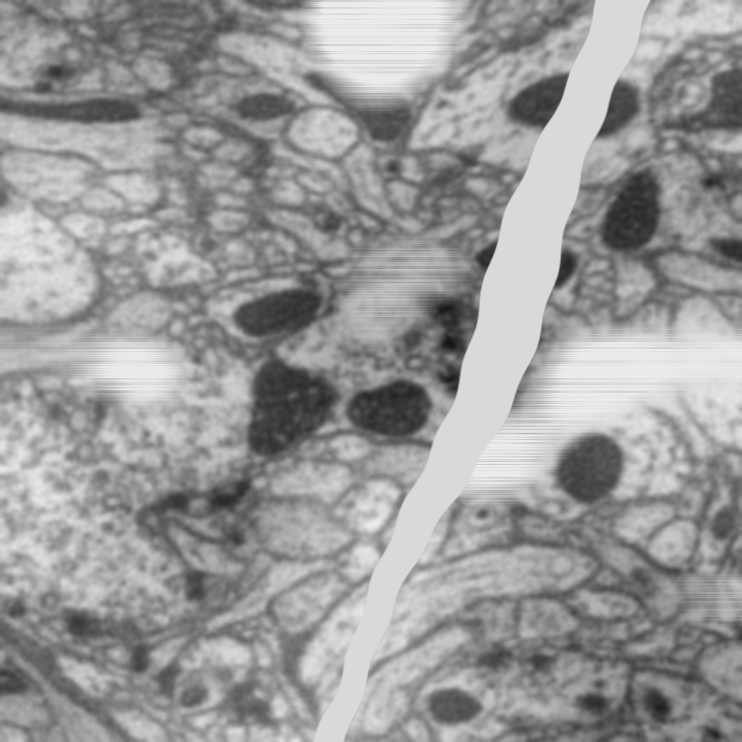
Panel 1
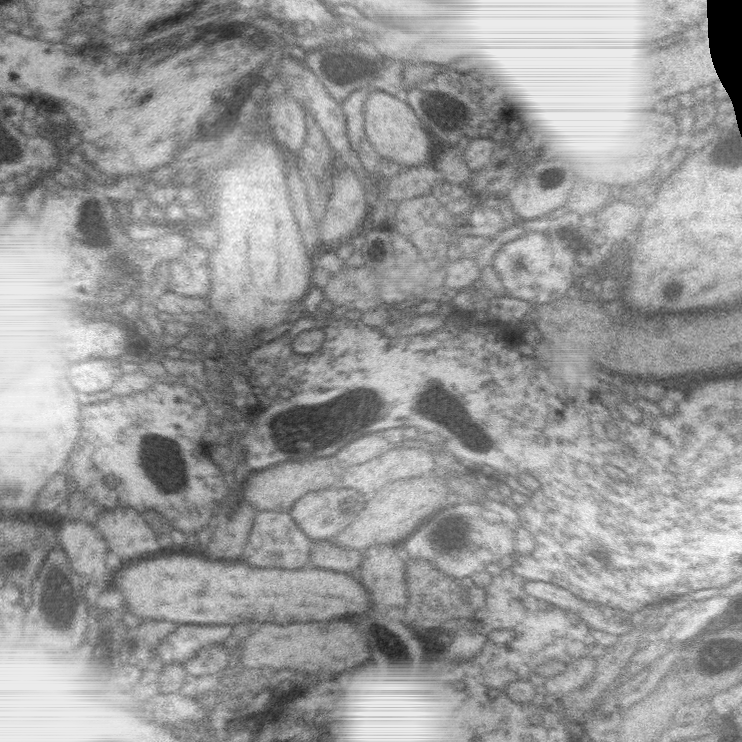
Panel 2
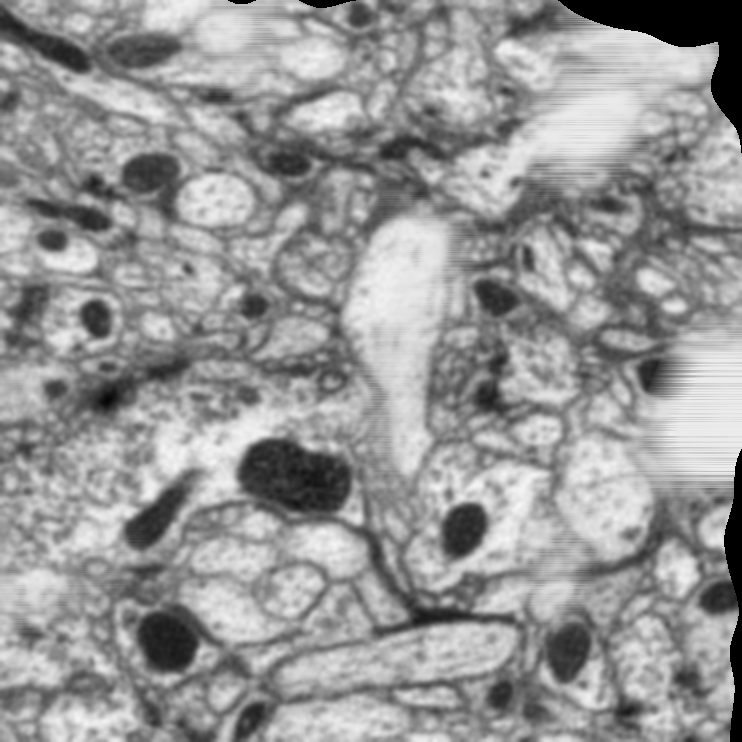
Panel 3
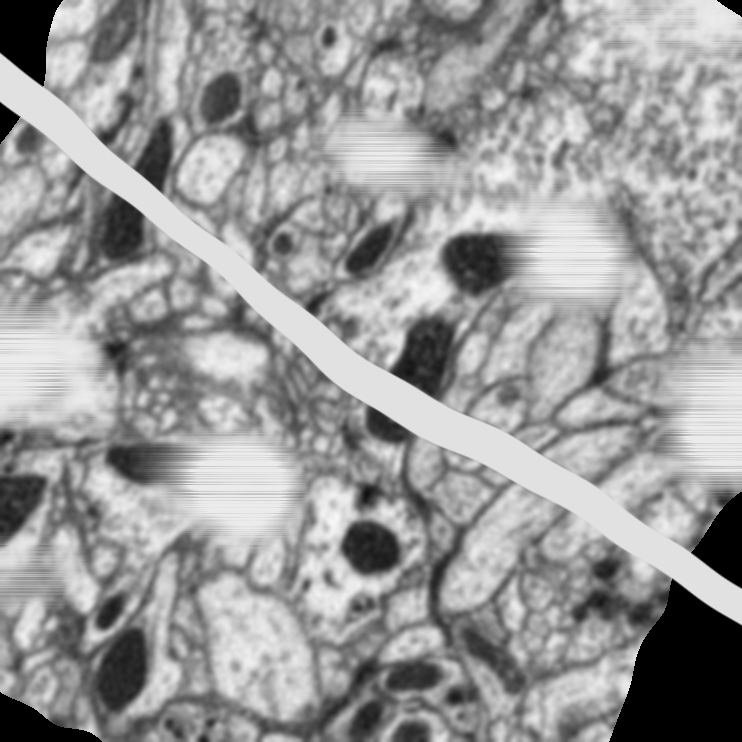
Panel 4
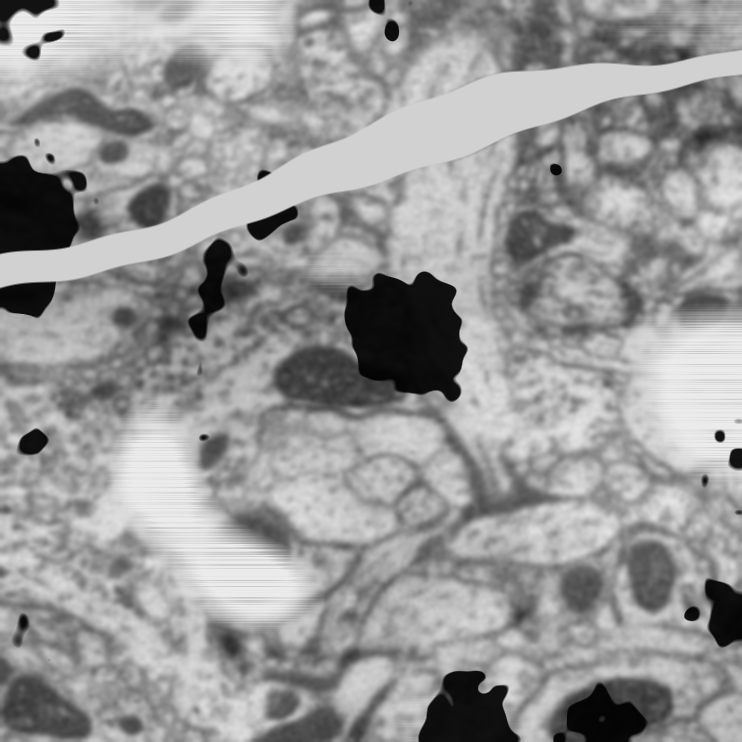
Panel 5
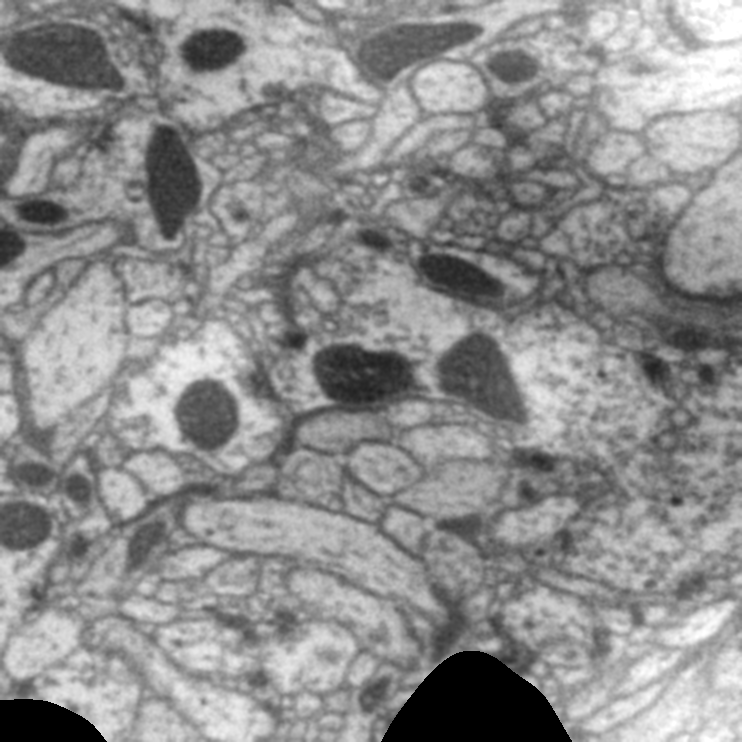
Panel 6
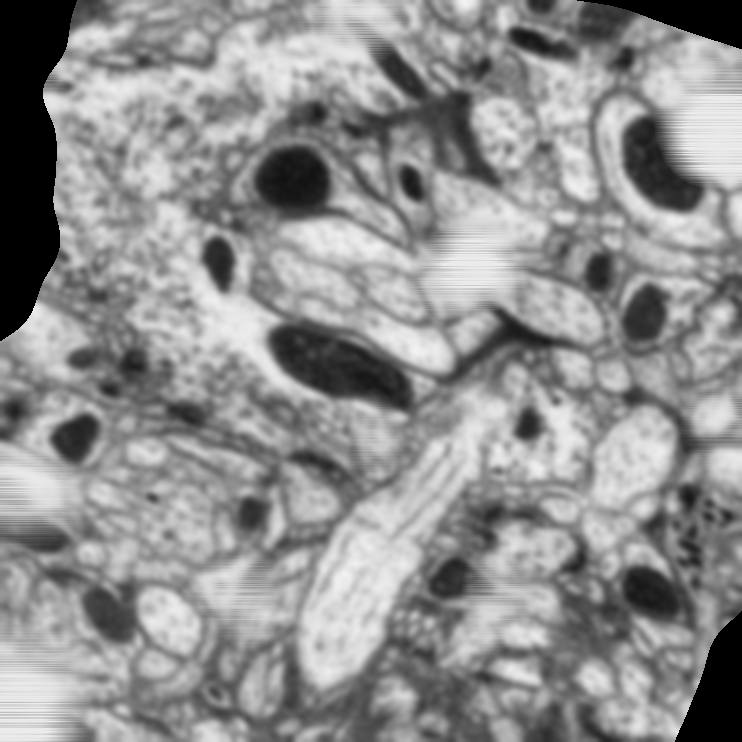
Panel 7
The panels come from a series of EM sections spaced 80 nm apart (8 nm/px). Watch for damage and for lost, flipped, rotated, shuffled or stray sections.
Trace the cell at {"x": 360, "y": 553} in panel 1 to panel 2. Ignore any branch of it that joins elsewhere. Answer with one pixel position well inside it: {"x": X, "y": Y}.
{"x": 381, "y": 572}

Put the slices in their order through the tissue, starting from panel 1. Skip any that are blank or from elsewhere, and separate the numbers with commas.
1, 6, 4, 2, 3, 7, 5

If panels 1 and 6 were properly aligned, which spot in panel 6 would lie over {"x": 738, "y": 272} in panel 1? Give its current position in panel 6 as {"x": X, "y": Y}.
{"x": 61, "y": 235}

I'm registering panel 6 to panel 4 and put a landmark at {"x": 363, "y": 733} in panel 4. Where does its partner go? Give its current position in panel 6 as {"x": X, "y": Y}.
{"x": 27, "y": 483}

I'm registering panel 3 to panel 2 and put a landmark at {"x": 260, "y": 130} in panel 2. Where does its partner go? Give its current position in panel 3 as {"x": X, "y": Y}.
{"x": 393, "y": 216}

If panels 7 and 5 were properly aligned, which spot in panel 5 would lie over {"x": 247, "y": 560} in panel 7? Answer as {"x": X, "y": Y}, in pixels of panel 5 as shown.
{"x": 298, "y": 144}

